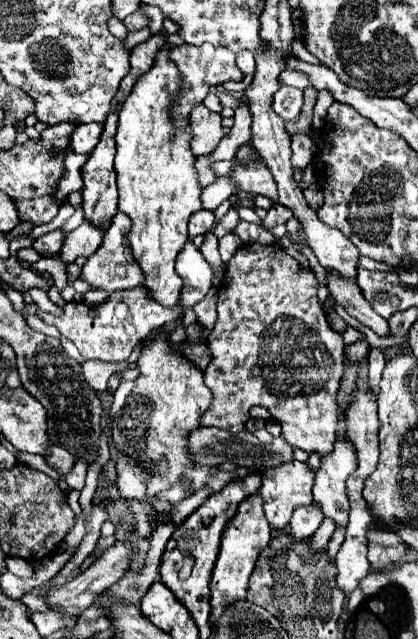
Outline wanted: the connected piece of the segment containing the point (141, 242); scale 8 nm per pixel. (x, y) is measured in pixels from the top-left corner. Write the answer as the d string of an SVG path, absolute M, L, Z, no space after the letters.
M169 45L157 53L155 65L139 77L133 93L119 113L115 173L119 187L119 211L131 219L129 245L145 275L141 287L163 307L179 305L183 279L175 271L175 257L187 241L189 217L201 209L201 187L191 153L191 129L175 129L169 119L169 105L179 95L181 79L169 59Z

